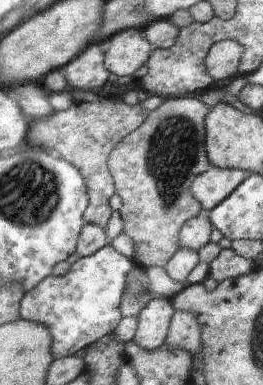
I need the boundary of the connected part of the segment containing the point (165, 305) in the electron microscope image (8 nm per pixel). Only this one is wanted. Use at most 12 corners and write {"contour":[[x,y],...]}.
{"contour":[[152,298],[136,317],[132,342],[146,351],[167,338],[171,300]]}

